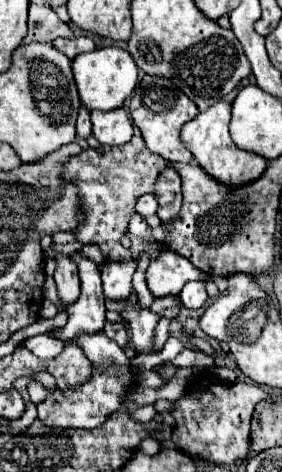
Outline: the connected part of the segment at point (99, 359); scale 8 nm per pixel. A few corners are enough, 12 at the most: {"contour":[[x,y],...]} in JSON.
{"contour":[[104,333],[74,339],[94,367],[128,365],[116,341]]}

